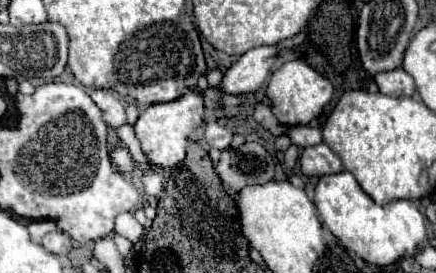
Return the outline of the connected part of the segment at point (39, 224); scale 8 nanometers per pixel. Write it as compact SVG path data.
M36 220L36 222L30 222L28 224L28 230L30 230L32 240L34 242L40 242L46 232L54 232L54 230L58 230L58 226L52 220Z

